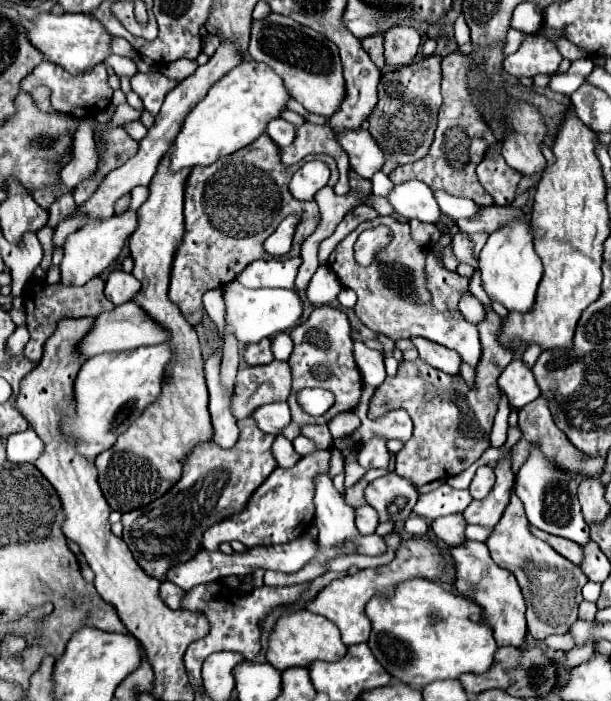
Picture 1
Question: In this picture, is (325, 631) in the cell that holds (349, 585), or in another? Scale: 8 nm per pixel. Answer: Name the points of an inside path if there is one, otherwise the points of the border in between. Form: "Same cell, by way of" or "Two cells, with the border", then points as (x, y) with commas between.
Two cells, with the border (326, 618), (328, 619), (328, 622), (333, 622), (332, 624), (334, 624), (334, 626), (337, 626), (340, 629), (342, 642), (349, 647)

